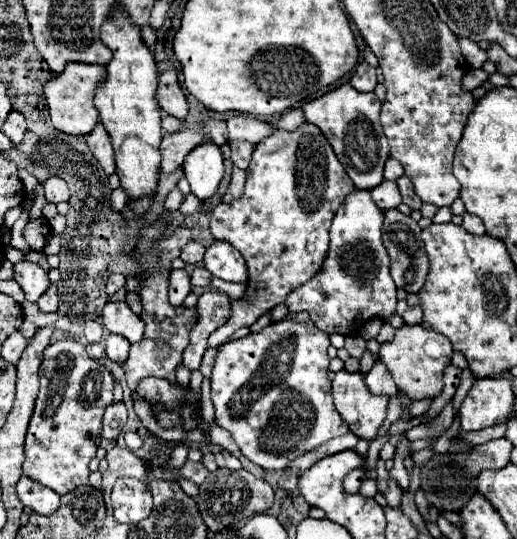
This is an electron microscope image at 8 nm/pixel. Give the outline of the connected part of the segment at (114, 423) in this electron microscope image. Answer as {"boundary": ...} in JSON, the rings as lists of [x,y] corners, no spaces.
{"boundary":[[[123,402],[119,404],[111,404],[107,410],[105,410],[105,416],[103,416],[103,438],[107,440],[113,440],[119,436],[123,424],[127,422],[127,408]]]}

